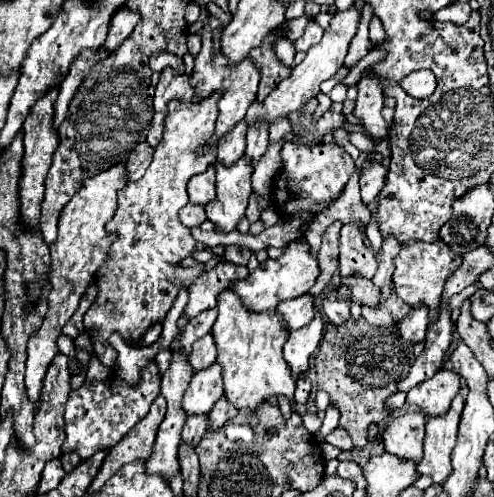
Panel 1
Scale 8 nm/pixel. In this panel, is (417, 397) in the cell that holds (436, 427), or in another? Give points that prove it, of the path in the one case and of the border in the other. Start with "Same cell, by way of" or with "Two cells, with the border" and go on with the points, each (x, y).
Two cells, with the border (428, 418), (443, 416), (445, 413), (448, 413), (448, 410), (451, 406), (451, 401), (455, 398), (455, 395), (457, 395), (463, 383)

